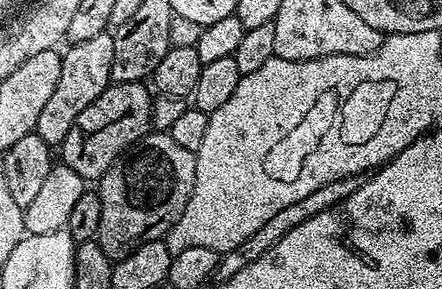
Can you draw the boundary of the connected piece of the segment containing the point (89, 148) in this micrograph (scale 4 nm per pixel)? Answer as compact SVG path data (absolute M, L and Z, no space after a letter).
M118 81L109 84L108 89L102 91L102 95L98 95L98 99L94 99L94 103L90 103L90 107L86 107L86 111L82 111L78 115L78 119L74 119L74 127L70 127L66 139L58 146L59 156L60 153L64 156L61 157L63 164L68 165L70 171L78 171L78 175L82 175L85 182L95 182L104 176L104 173L119 157L124 156L133 145L148 136L152 124L154 97L152 93L148 94L146 86L147 84L138 81Z

